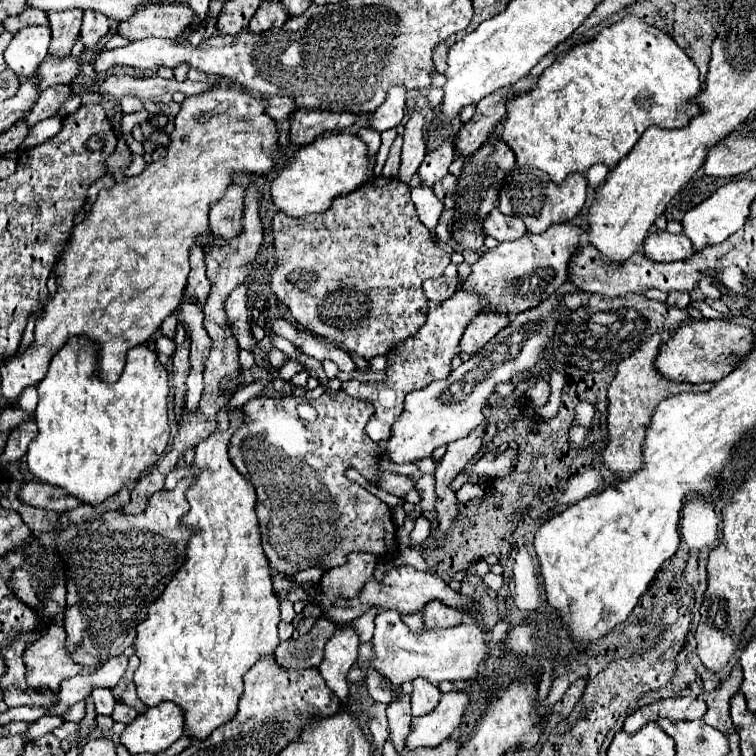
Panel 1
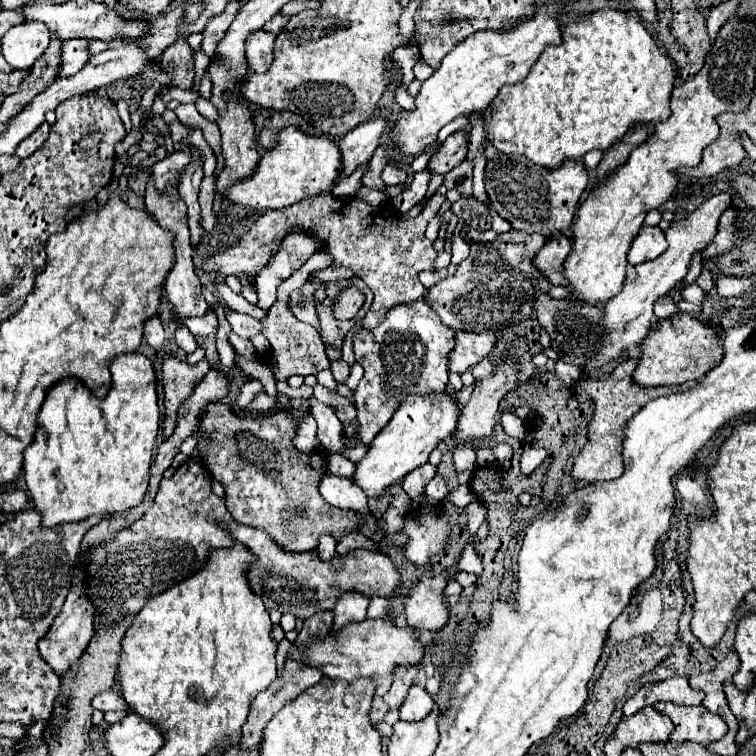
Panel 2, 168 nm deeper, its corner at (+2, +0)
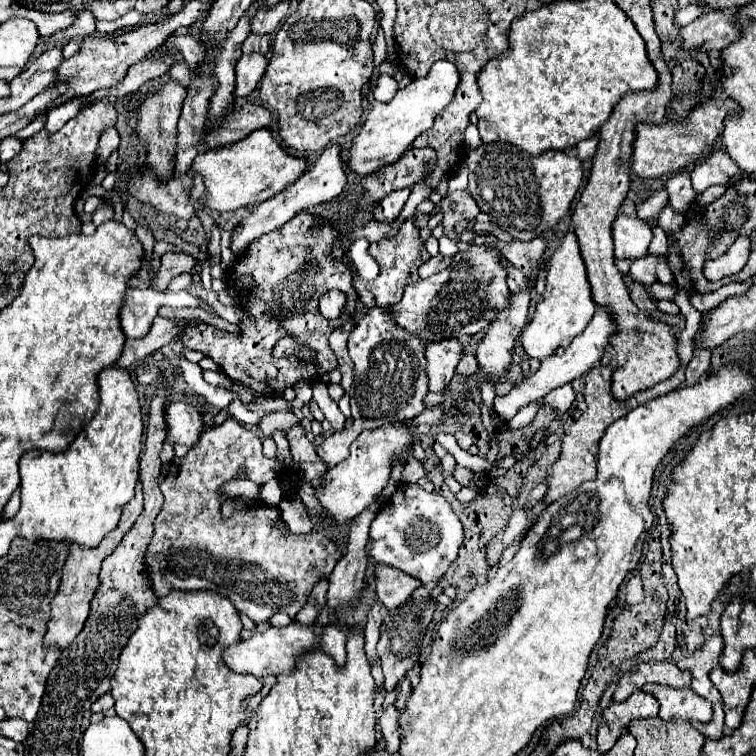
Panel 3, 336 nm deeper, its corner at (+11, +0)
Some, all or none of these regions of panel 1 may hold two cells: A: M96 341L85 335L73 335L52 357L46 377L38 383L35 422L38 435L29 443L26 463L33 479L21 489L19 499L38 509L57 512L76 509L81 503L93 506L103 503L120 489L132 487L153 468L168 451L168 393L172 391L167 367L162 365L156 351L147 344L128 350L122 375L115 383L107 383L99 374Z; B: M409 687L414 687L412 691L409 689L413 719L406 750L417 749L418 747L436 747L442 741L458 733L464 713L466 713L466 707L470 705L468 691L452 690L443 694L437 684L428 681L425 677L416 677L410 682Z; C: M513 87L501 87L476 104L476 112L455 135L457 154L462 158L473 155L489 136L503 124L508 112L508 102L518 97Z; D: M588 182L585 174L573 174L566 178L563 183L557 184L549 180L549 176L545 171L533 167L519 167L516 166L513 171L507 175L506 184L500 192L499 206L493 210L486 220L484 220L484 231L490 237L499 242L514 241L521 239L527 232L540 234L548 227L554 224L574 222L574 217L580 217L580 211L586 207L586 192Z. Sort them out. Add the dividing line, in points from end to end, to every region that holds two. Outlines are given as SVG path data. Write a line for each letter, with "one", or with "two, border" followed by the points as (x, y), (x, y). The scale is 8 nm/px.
A: two, border (33, 479), (36, 478), (60, 486), (82, 502)
B: two, border (443, 694), (432, 710), (426, 714), (413, 716)
C: one
D: two, border (497, 208), (506, 215), (514, 214), (518, 217), (527, 231)

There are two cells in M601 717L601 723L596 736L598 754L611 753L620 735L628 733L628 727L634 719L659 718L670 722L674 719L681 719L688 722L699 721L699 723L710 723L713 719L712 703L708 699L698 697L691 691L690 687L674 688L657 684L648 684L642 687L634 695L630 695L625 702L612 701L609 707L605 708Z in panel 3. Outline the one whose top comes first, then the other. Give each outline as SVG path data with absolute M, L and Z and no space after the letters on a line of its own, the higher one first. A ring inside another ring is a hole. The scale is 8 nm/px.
M648 684L643 686L642 690L659 702L659 718L664 721L681 719L710 723L710 719L713 719L712 703L708 699L698 697L690 687L674 688Z
M644 690L630 695L625 702L612 701L603 711L603 717L598 726L596 736L598 754L611 753L616 742L620 740L620 735L628 733L631 721L657 718L659 710L659 702L655 700L655 697L644 693Z

